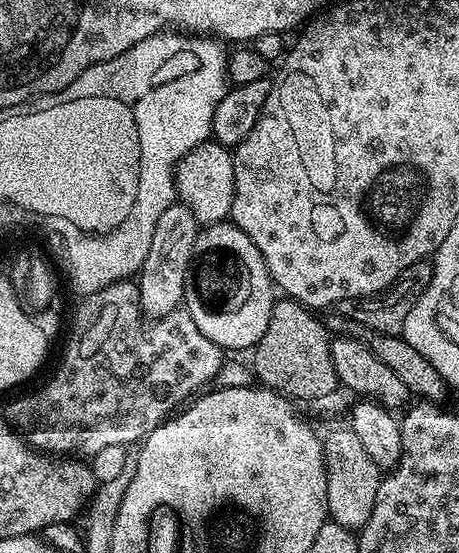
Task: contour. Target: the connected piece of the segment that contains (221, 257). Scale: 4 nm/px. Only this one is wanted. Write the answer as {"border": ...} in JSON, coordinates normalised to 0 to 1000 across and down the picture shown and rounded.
{"border":[[[501,400],[444,409],[420,443],[420,465],[399,517],[399,548],[429,595],[488,637],[553,629],[577,609],[603,526],[573,459],[536,421]]]}

